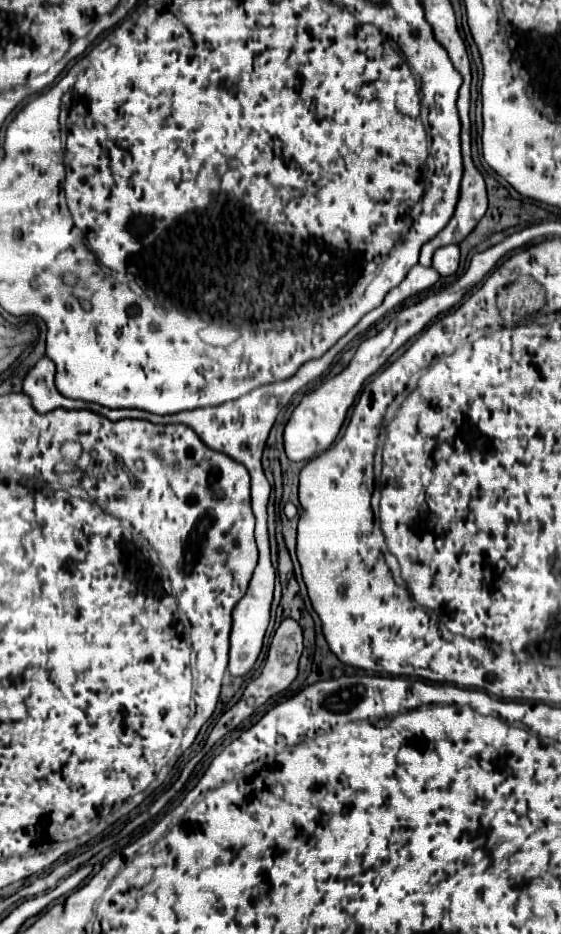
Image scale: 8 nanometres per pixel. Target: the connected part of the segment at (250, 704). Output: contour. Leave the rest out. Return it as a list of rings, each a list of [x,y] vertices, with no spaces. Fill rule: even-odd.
[[[285,620],[285,622],[281,622],[281,626],[277,628],[277,632],[275,632],[275,636],[273,636],[273,640],[271,640],[271,648],[269,648],[269,652],[267,652],[267,660],[265,660],[265,666],[263,666],[261,676],[255,678],[255,680],[251,680],[251,682],[247,684],[247,688],[245,688],[241,700],[239,700],[231,710],[227,710],[227,712],[221,716],[221,720],[217,722],[217,726],[215,726],[213,732],[209,734],[201,751],[186,763],[178,780],[170,789],[155,798],[154,802],[150,805],[150,815],[157,815],[166,807],[165,805],[172,800],[171,798],[175,797],[177,793],[181,791],[180,789],[184,787],[196,765],[207,755],[217,741],[223,738],[225,734],[229,734],[231,730],[235,730],[245,718],[249,718],[249,716],[251,716],[259,706],[263,706],[271,696],[275,696],[275,694],[287,690],[287,688],[293,684],[293,680],[295,680],[297,674],[299,674],[299,656],[301,656],[301,652],[303,652],[303,634],[301,634],[301,626],[299,626],[295,620]]]

